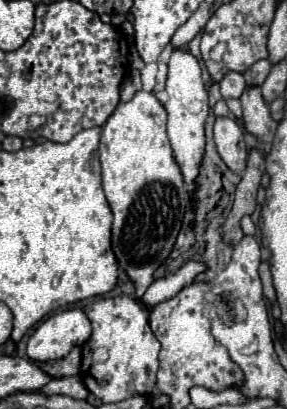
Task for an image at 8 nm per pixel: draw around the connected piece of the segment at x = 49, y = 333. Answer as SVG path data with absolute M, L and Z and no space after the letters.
M77 310L57 312L47 318L29 338L27 356L33 362L49 362L65 358L71 348L83 346L91 336L89 318Z

